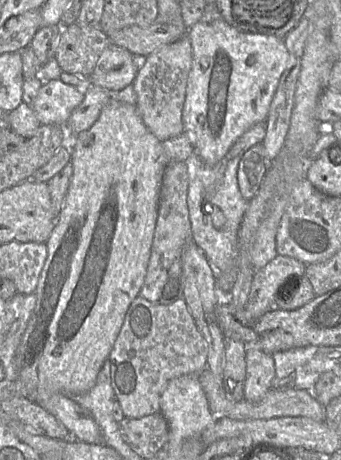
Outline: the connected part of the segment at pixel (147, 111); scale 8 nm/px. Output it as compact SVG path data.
M187 36L161 46L145 57L133 83L138 113L148 130L161 142L184 132L183 109L187 83L193 63L193 51Z

